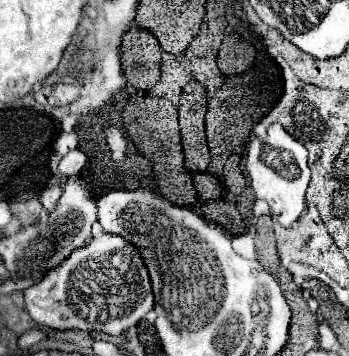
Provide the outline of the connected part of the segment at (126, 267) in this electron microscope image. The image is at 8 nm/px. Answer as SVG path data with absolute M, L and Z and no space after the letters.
M101 234L93 236L83 248L71 252L59 266L51 268L37 284L25 290L25 308L39 326L53 330L85 330L85 332L107 332L121 334L129 326L135 326L153 308L153 290L147 266L135 244L123 236Z

